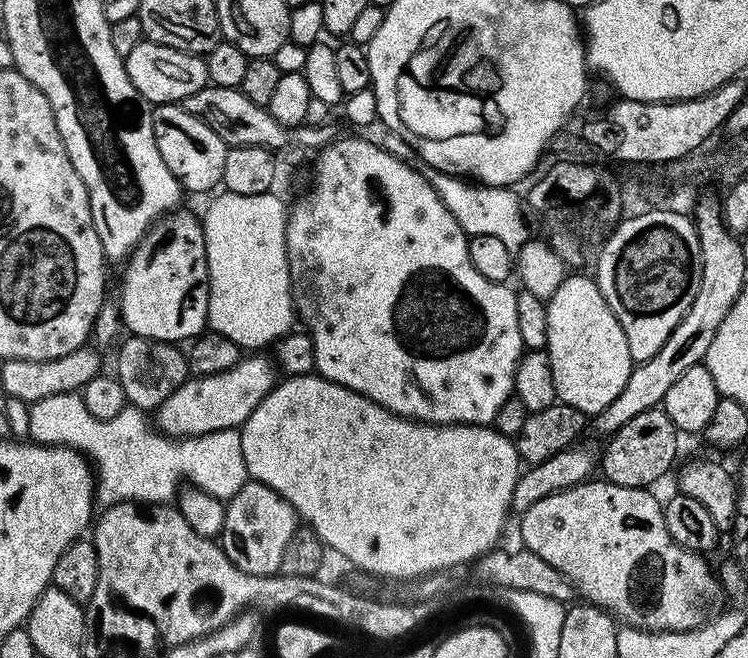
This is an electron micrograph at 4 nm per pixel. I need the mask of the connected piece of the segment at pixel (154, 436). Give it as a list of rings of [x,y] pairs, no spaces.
[[[74,392],[54,394],[54,398],[42,398],[29,407],[29,420],[29,437],[35,443],[67,446],[83,452],[88,457],[94,469],[95,499],[99,503],[101,500],[101,505],[104,506],[125,502],[147,505],[168,504],[171,496],[173,495],[173,499],[178,489],[185,483],[184,476],[191,487],[201,488],[206,494],[227,502],[250,480],[246,458],[242,458],[242,438],[235,428],[223,428],[201,436],[173,438],[157,431],[143,411],[131,406],[124,408],[122,414],[117,414],[115,418],[109,420],[94,418],[94,414],[86,410],[83,395]]]

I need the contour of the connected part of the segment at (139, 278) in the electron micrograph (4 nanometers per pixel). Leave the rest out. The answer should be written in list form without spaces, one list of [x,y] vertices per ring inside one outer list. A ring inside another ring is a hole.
[[[173,210],[160,217],[155,224],[149,228],[148,233],[140,239],[138,247],[133,248],[131,256],[123,265],[124,277],[120,280],[120,304],[118,311],[123,327],[133,336],[141,336],[144,339],[152,339],[169,342],[191,342],[208,328],[208,259],[206,258],[206,238],[204,237],[204,226],[199,215],[192,212],[180,212]]]

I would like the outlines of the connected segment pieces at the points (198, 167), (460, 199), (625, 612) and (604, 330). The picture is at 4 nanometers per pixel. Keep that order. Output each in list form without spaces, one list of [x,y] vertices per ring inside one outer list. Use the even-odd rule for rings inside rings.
[[[158,104],[152,109],[152,125],[154,142],[158,142],[158,154],[162,154],[162,162],[166,162],[170,174],[174,174],[185,193],[211,193],[211,188],[223,181],[229,145],[221,136],[214,134],[206,122],[194,118],[194,114],[180,104]]]
[[[432,172],[430,183],[439,194],[440,201],[444,203],[446,210],[454,214],[458,226],[462,226],[467,236],[490,234],[502,241],[513,253],[516,253],[530,239],[528,224],[524,221],[525,209],[522,207],[521,197],[519,200],[512,193],[515,191],[511,187],[495,188],[467,178],[448,176],[445,172]],[[520,204],[522,209],[520,209]]]
[[[603,478],[593,479],[591,482],[579,484],[577,488],[567,488],[564,492],[555,492],[550,498],[542,498],[542,502],[534,502],[530,510],[522,514],[524,520],[520,524],[520,536],[523,547],[530,549],[538,558],[550,562],[582,593],[587,603],[596,605],[597,608],[607,610],[617,621],[623,622],[627,627],[640,628],[643,632],[682,632],[692,631],[711,620],[721,611],[720,602],[724,599],[724,592],[720,586],[720,577],[707,564],[703,555],[688,552],[682,546],[678,546],[670,538],[670,530],[666,530],[666,518],[664,517],[663,503],[652,497],[653,493],[646,488],[623,488],[617,484],[610,484]]]
[[[565,275],[562,286],[558,286],[557,293],[546,303],[546,351],[552,363],[557,401],[574,406],[585,414],[602,411],[618,398],[634,367],[626,346],[626,334],[622,334],[618,318],[614,318],[606,298],[602,298],[602,290],[591,275]]]

